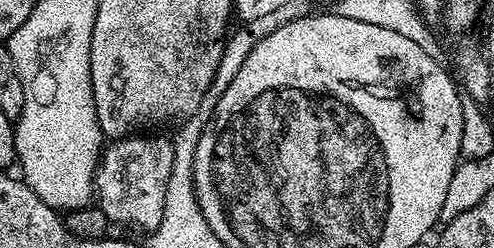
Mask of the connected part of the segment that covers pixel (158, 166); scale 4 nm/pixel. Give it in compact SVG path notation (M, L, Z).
M128 135L112 140L102 150L95 171L94 196L99 209L112 222L120 221L121 224L132 225L135 229L152 231L161 223L166 185L170 181L175 162L175 147L170 140L139 136L143 135Z

